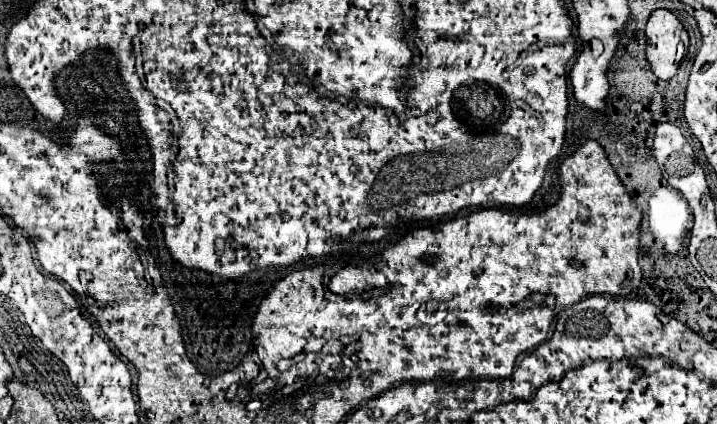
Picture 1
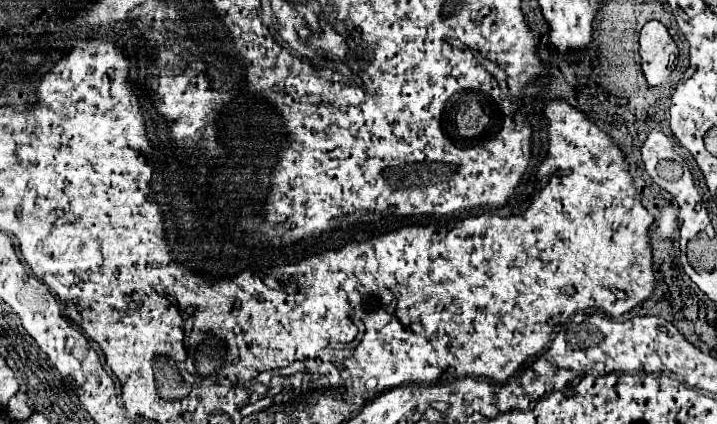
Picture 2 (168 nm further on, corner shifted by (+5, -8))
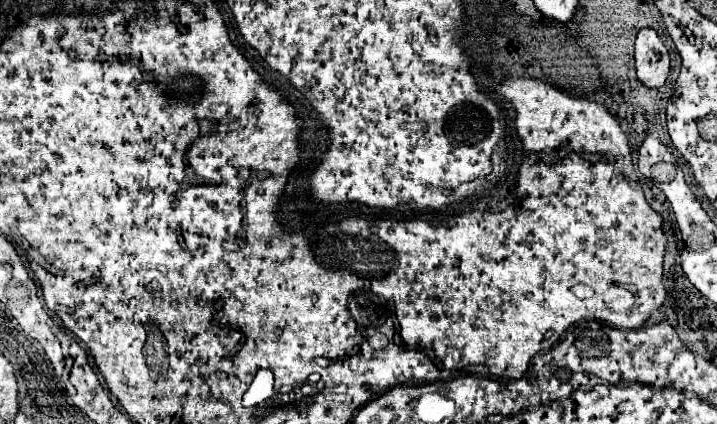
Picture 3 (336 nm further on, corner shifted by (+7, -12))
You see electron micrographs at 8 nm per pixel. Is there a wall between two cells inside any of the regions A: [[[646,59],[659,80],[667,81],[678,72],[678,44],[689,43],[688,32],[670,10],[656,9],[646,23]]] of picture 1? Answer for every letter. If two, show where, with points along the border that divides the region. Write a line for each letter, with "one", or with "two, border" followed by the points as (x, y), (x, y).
A: one

